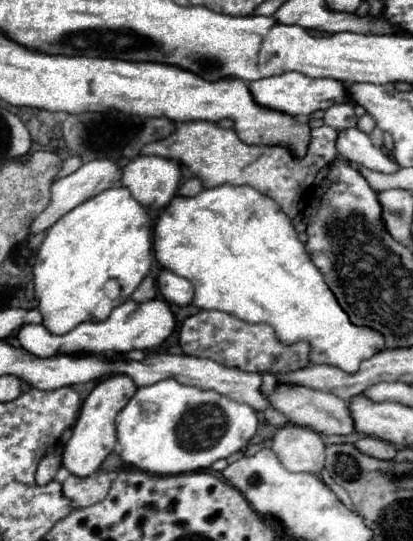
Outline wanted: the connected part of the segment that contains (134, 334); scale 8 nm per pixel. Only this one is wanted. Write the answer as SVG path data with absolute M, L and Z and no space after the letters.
M128 299L126 303L114 307L106 321L86 321L64 335L52 335L44 325L24 325L20 327L16 339L20 341L22 349L26 349L30 355L46 359L58 355L96 355L108 351L122 353L134 349L146 351L158 347L172 333L174 327L176 319L166 301L152 299L148 303L134 303L132 299Z

